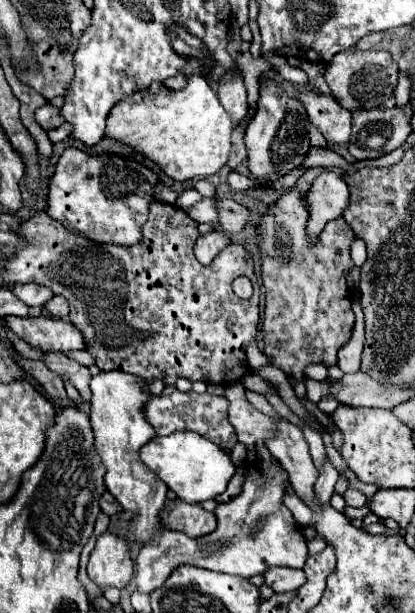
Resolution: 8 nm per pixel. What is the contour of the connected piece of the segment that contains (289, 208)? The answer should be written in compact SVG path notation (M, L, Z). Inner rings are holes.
M294 187L262 215L258 225L258 251L266 287L264 353L296 381L304 379L304 369L312 363L336 365L336 353L346 345L354 327L346 275L354 269L350 245L356 237L342 219L336 219L326 223L324 231L312 239L306 231L308 219L306 195Z

